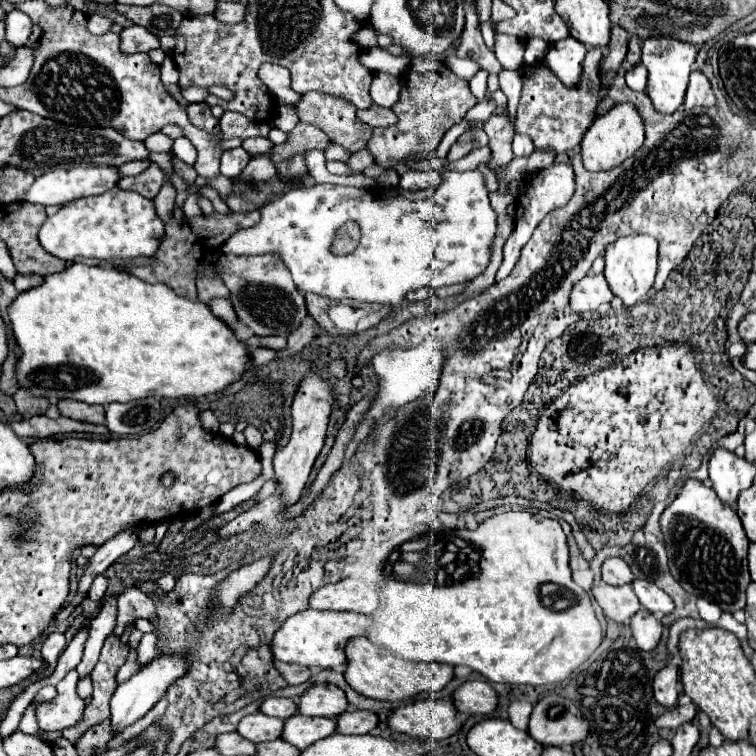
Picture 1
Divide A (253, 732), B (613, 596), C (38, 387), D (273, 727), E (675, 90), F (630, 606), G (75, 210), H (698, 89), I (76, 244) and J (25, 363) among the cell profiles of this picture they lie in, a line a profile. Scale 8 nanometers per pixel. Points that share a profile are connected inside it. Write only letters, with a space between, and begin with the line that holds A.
A D
B F
C J
E
G I
H

